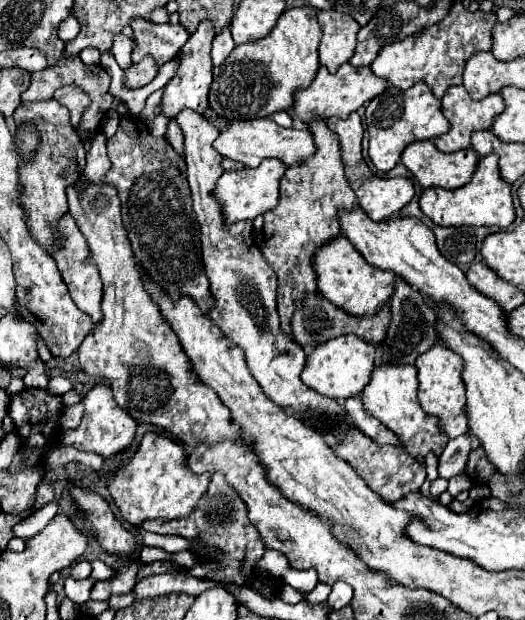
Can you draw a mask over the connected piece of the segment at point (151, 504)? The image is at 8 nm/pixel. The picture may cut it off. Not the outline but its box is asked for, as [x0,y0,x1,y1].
[108,433,210,525]

